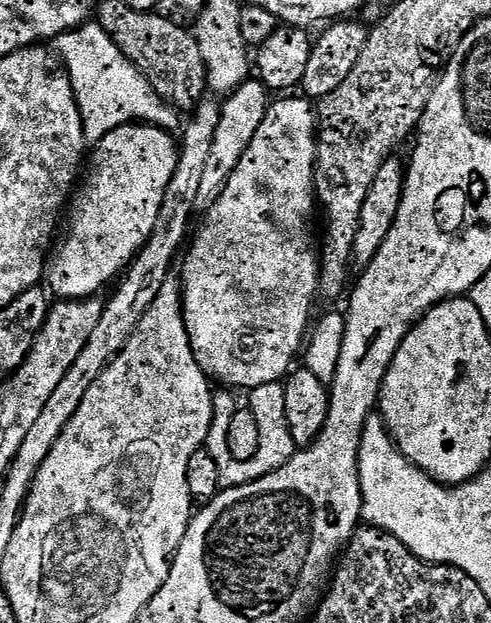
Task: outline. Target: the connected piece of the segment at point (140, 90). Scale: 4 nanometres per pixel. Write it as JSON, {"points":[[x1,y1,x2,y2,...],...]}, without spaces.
{"points":[[98,22,84,23,63,34,58,45,66,66,65,73,75,92,89,145,99,145,111,131,131,124,151,125,167,132,179,129,179,113,157,95,144,75,126,59]]}

